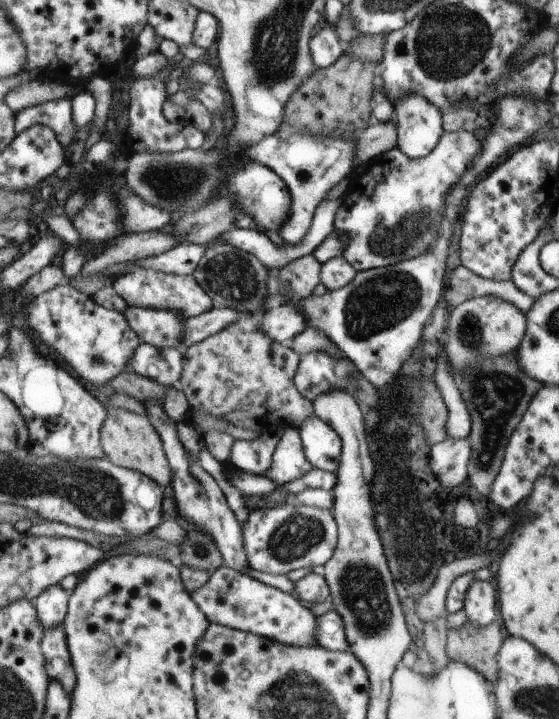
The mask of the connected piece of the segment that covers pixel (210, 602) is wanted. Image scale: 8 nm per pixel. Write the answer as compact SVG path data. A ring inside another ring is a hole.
M228 564L213 573L210 582L202 590L193 592L192 596L212 623L253 632L296 648L322 647L319 638L319 617L308 606L304 606L294 594L288 594Z

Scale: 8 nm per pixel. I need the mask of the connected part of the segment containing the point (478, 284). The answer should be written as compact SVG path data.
M462 264L448 272L448 286L444 288L444 300L452 308L460 306L462 302L466 302L471 298L490 295L511 301L512 304L522 309L525 314L534 304L534 299L526 296L524 292L520 292L512 281L498 282L482 278Z

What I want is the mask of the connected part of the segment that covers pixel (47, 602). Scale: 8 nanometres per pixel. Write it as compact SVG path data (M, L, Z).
M61 584L48 588L48 592L44 592L36 600L40 620L43 621L43 625L47 630L58 628L58 626L65 626L70 600L70 592L66 592Z

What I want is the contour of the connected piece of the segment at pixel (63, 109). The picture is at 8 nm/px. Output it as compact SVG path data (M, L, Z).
M62 98L27 108L16 114L16 134L26 132L32 126L46 124L52 126L62 138L64 146L78 142L78 128L74 122L74 99Z

